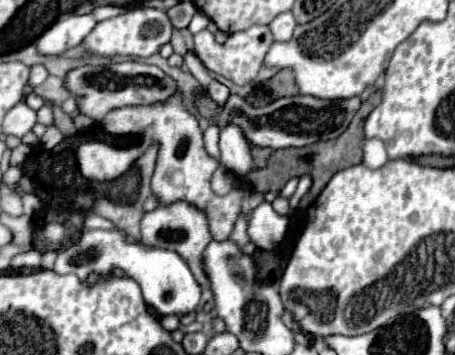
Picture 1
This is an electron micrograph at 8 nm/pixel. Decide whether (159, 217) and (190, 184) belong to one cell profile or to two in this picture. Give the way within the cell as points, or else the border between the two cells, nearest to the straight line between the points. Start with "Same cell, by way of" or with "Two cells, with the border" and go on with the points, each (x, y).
Two cells, with the border (159, 205), (170, 205), (174, 202), (186, 201), (189, 205), (198, 206), (199, 209), (207, 213), (207, 221), (209, 222), (213, 239)

